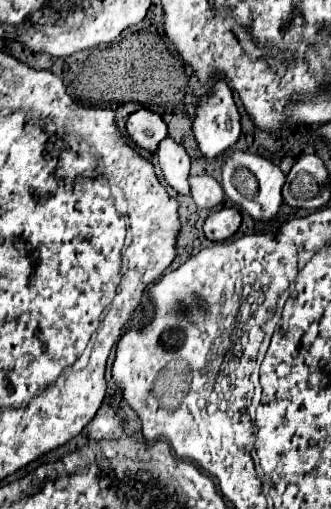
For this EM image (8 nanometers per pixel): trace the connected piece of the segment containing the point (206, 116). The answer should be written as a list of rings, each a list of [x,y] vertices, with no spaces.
[[[220,79],[214,83],[212,91],[208,91],[196,105],[196,117],[192,123],[192,131],[198,143],[198,149],[202,151],[202,155],[206,159],[214,159],[218,155],[222,155],[226,149],[230,149],[238,137],[240,137],[240,113],[234,105],[232,99],[232,91],[230,87]]]

